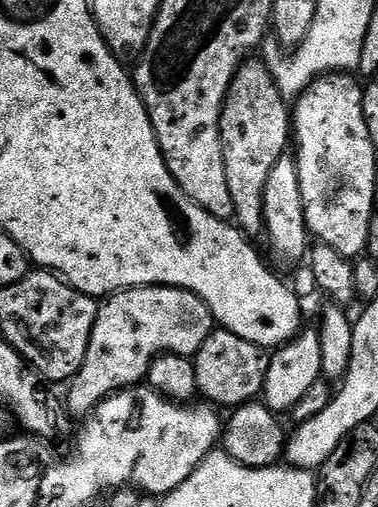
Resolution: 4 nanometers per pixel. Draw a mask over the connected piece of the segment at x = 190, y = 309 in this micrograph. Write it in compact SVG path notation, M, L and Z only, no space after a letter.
M156 286L153 288L129 288L126 292L117 292L113 296L106 297L99 305L99 316L95 319L93 326L93 334L89 338L89 350L85 350L85 362L81 366L81 370L75 376L74 380L70 381L67 392L67 400L65 396L65 408L68 413L71 412L78 418L86 418L91 415L92 410L107 397L115 395L116 392L121 392L125 388L134 388L142 385L147 379L147 372L151 368L151 364L155 361L156 356L186 356L194 357L195 352L205 342L205 338L209 338L209 334L214 332L217 325L213 314L209 310L209 306L200 296L194 296L193 293L185 291L183 288L164 288Z

